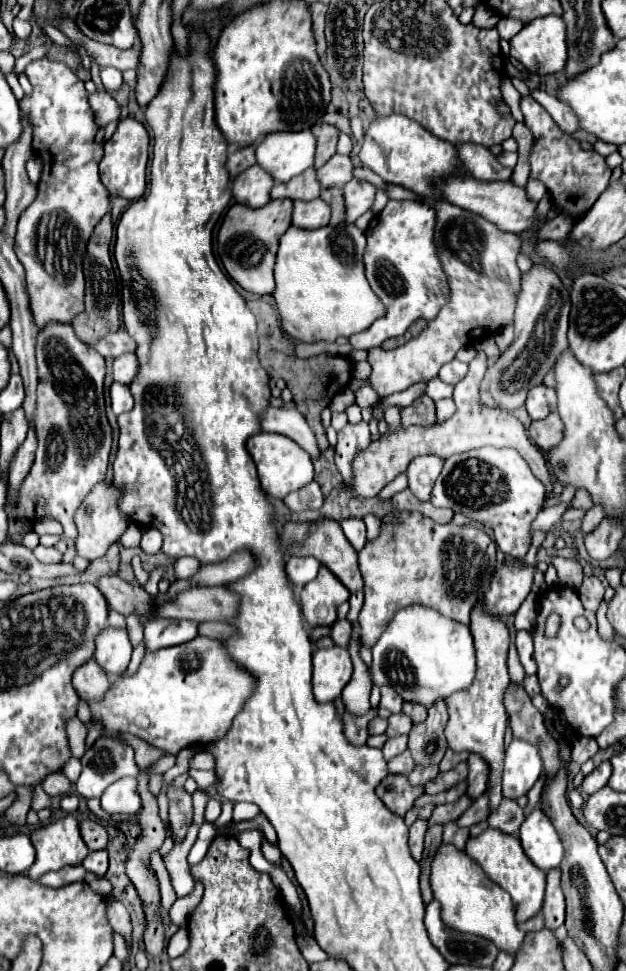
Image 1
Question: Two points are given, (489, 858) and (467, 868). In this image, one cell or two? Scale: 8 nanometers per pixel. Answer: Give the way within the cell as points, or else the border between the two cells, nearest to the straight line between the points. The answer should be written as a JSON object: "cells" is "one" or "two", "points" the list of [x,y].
{"cells":"two","points":[[465,849],[466,854],[476,860],[482,867],[482,870],[498,886],[501,886],[510,894],[515,906],[514,916],[517,923]]}

